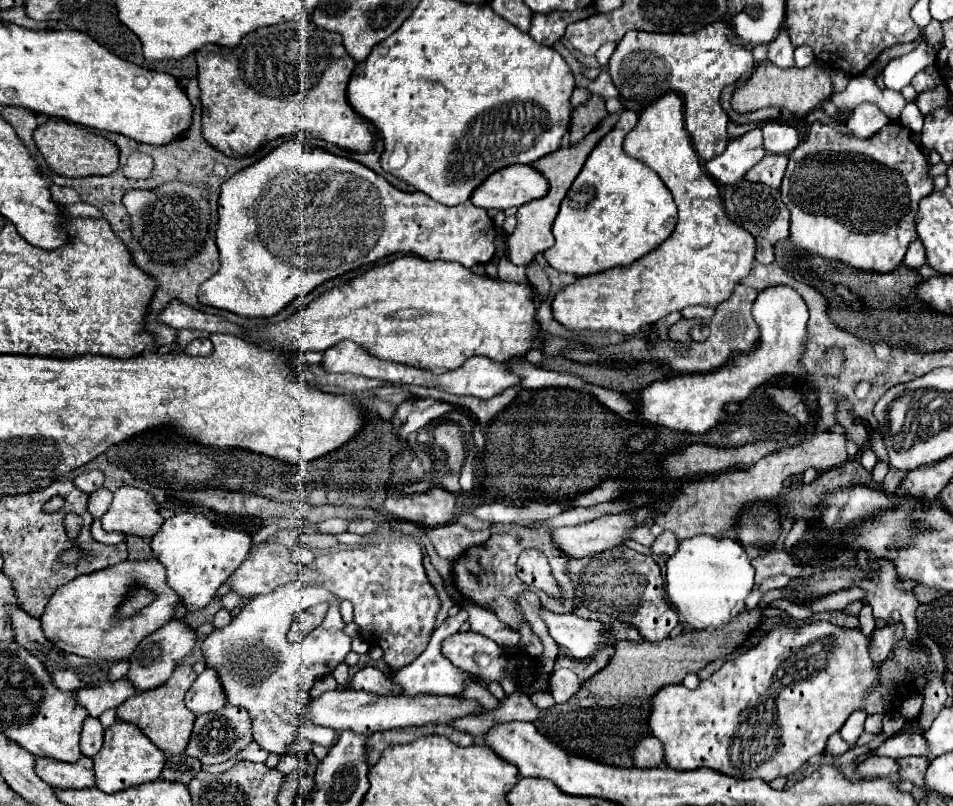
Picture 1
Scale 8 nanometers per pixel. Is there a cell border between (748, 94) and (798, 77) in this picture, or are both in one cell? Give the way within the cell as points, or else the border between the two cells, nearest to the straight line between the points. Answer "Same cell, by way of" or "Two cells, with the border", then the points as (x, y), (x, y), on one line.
Same cell, by way of (776, 91)

